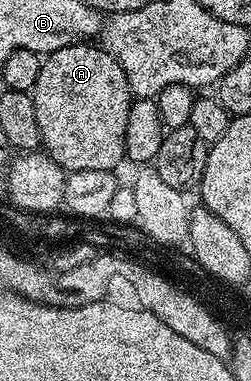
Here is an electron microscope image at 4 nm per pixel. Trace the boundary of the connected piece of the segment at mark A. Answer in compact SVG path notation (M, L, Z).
M81 44L78 46L67 46L66 48L58 48L53 54L47 55L41 61L40 71L38 72L38 80L32 86L30 91L34 100L34 113L38 115L38 132L42 132L42 150L48 157L53 158L65 172L73 170L110 170L115 171L119 162L125 161L124 145L126 144L126 116L130 116L130 108L134 101L132 89L128 86L128 77L126 72L122 72L122 68L118 64L118 60L114 60L114 56L110 56L103 48L96 44Z

